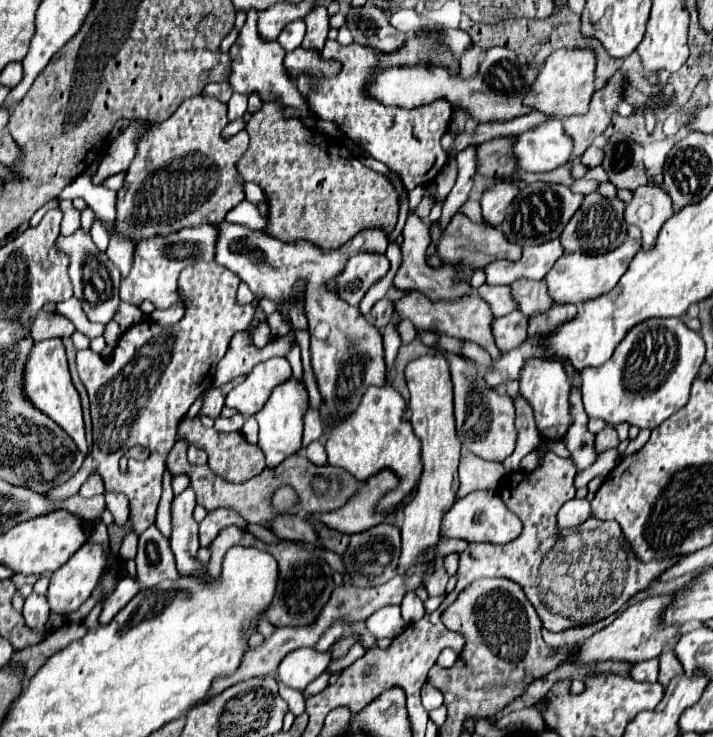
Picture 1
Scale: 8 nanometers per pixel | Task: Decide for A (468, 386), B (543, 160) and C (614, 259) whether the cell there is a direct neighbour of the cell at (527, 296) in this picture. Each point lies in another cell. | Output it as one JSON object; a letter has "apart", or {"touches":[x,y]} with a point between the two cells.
{"A":"apart","B":"apart","C":{"touches":[547,291]}}

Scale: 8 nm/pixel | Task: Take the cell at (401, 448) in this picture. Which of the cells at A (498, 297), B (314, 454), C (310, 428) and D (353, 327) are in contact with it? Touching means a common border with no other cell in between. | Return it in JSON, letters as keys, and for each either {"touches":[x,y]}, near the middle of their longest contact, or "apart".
{"A":"apart","B":{"touches":[325,451]},"C":{"touches":[322,431]},"D":{"touches":[354,408]}}

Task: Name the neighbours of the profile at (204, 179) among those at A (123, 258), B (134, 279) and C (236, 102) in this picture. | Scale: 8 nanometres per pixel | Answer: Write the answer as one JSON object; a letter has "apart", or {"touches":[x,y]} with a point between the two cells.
{"A":{"touches":[121,235]},"B":{"touches":[177,231]},"C":{"touches":[226,112]}}

